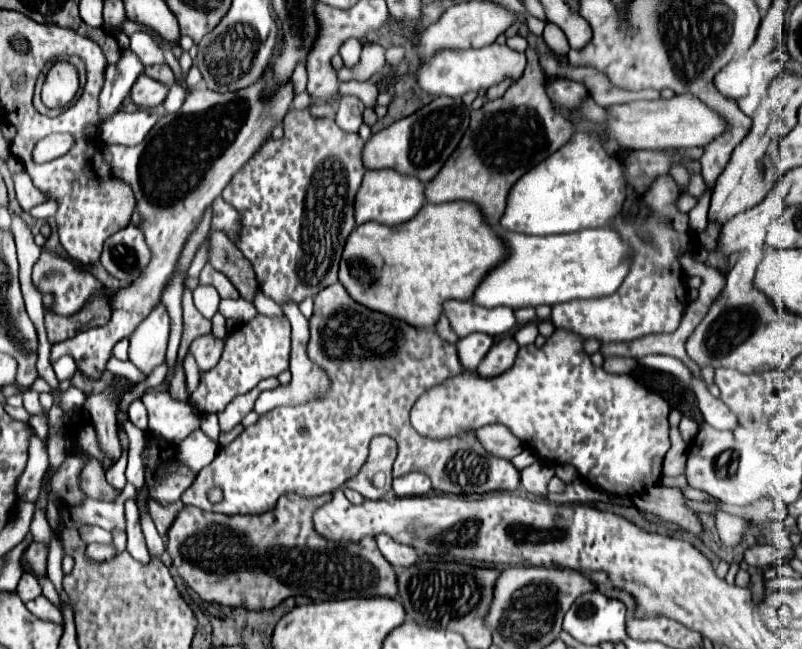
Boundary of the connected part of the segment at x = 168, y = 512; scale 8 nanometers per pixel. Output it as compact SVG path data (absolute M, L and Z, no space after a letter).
M149 498L149 514L157 526L157 532L165 538L165 530L169 530L173 518L177 516L177 510L183 508L183 502L171 502L169 506L161 506L155 498Z

